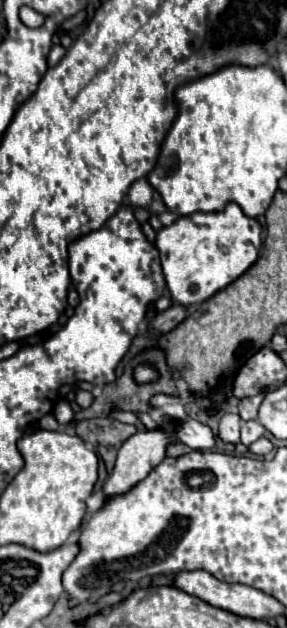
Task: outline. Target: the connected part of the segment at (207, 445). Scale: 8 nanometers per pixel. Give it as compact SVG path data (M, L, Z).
M184 417L176 425L178 439L188 445L190 449L212 449L214 447L214 433L208 425L202 425L190 417Z

